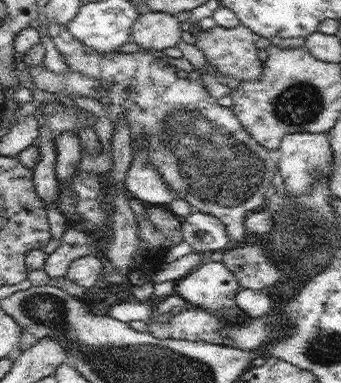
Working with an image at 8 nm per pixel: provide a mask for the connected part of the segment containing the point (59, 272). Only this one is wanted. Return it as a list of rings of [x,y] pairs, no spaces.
[[[95,239],[95,245],[69,245],[69,243],[62,243],[51,255],[47,255],[43,271],[49,275],[49,278],[66,278],[71,262],[91,255],[92,250],[98,245],[97,239]]]

